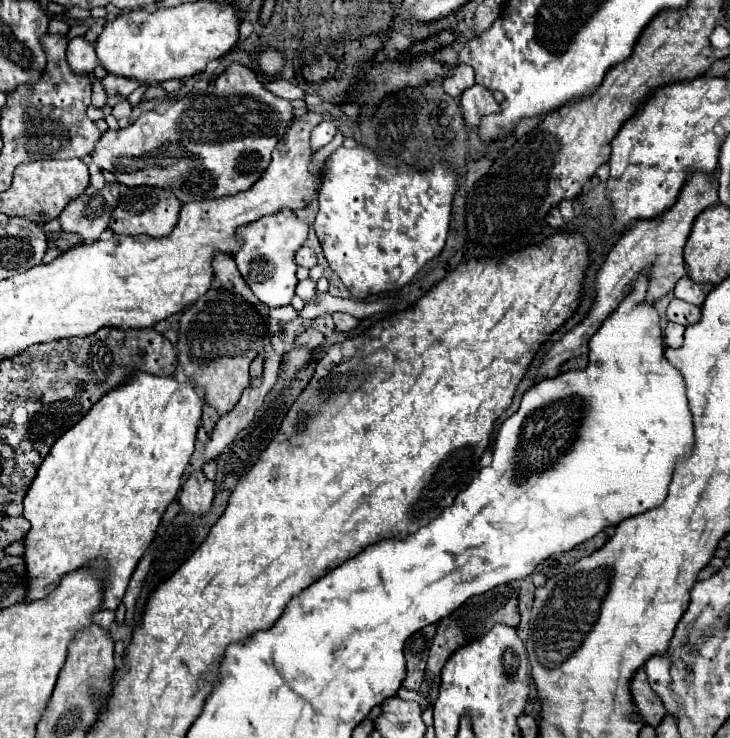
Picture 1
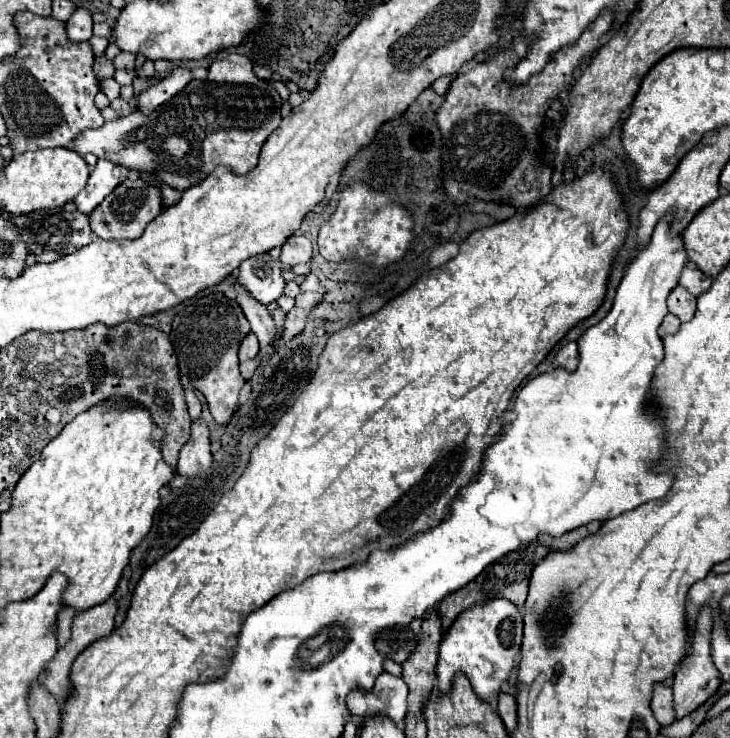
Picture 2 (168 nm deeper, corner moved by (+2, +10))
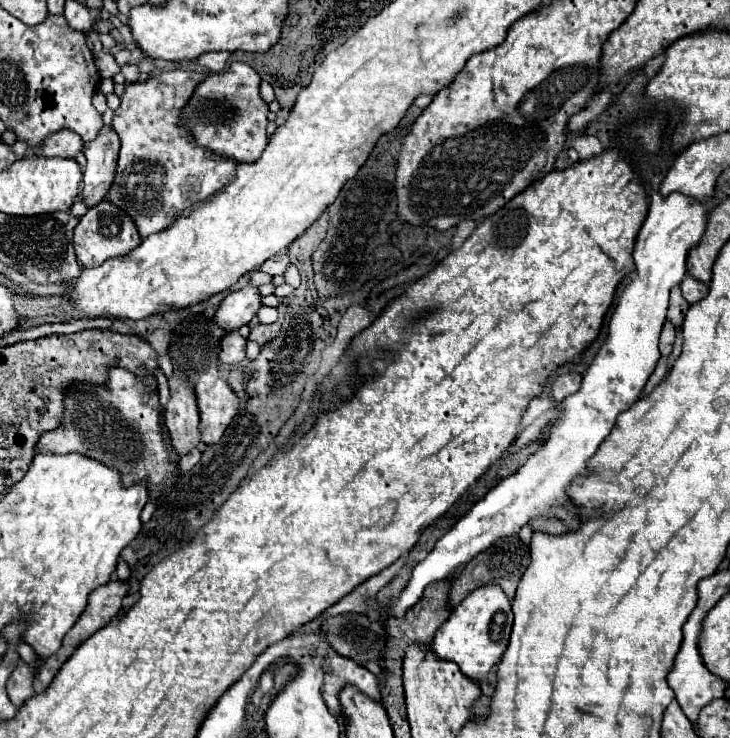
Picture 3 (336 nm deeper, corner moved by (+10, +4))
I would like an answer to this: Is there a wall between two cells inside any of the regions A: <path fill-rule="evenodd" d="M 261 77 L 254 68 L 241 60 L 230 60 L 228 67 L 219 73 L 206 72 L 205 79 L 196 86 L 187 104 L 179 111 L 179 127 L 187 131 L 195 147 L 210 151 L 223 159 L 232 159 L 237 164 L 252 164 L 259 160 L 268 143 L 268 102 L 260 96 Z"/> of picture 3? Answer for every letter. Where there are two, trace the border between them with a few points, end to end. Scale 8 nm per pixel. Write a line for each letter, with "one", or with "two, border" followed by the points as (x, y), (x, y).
A: one

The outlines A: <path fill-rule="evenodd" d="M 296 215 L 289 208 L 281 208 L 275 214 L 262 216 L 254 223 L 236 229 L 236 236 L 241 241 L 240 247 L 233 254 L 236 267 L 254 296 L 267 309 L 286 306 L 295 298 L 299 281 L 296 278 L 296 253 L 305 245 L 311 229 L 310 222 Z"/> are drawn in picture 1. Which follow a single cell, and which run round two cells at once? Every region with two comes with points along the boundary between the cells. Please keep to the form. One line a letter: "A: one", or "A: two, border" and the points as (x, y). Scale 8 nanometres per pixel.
A: one

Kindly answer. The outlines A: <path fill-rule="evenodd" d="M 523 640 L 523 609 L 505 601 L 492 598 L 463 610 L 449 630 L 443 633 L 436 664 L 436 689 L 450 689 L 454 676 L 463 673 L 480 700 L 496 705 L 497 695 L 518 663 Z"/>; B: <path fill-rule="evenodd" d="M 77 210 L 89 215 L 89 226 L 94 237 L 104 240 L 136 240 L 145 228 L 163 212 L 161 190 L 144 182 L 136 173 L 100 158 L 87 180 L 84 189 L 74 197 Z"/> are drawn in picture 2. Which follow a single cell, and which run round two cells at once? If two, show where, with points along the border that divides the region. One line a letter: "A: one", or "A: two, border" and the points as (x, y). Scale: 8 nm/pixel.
A: one
B: two, border (131, 173), (109, 194), (88, 214)

